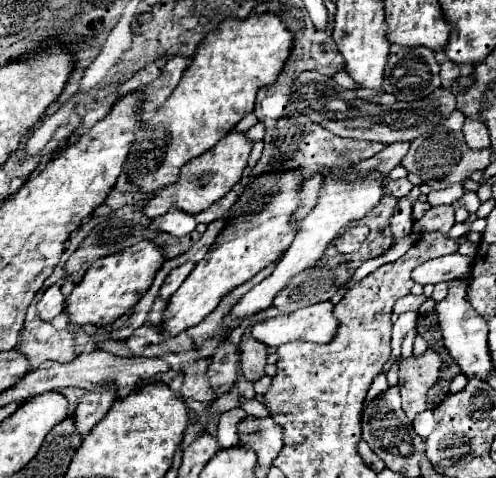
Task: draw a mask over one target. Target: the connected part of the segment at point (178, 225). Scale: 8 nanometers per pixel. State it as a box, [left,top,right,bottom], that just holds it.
[150,208,196,238]

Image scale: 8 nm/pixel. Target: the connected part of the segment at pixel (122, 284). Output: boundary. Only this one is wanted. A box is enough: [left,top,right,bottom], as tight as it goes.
[66,240,164,326]

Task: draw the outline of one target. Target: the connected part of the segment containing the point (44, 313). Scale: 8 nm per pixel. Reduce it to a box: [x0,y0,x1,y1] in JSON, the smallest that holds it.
[38,282,64,322]

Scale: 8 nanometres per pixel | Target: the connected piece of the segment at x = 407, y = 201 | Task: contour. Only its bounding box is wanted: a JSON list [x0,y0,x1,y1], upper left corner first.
[390,186,420,240]

